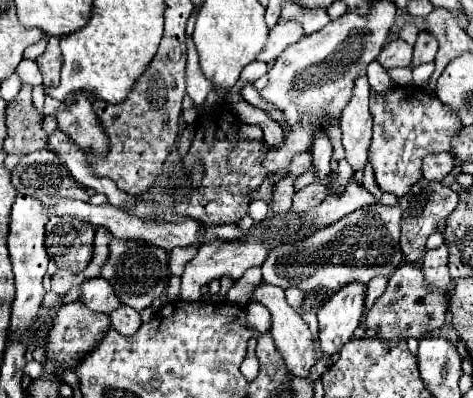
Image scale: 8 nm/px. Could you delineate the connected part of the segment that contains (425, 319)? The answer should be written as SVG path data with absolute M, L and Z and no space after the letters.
M403 264L389 278L385 294L375 302L375 306L365 316L363 326L375 328L383 340L397 342L399 338L419 338L427 332L433 332L445 324L445 314L449 308L449 294L439 294L439 290L427 290L423 272L415 264Z

